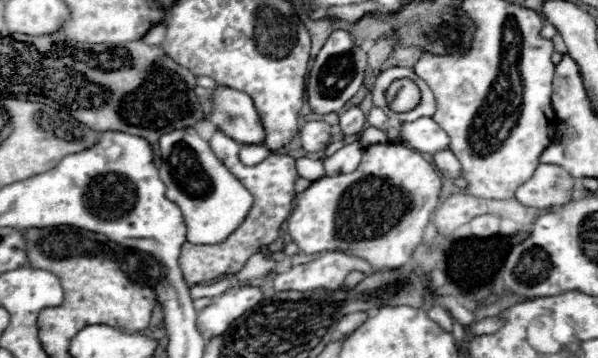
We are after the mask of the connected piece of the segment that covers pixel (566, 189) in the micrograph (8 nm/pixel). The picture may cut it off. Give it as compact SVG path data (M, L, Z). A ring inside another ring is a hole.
M538 165L532 179L520 185L514 197L526 207L546 209L566 203L572 195L574 185L576 181L560 165Z

